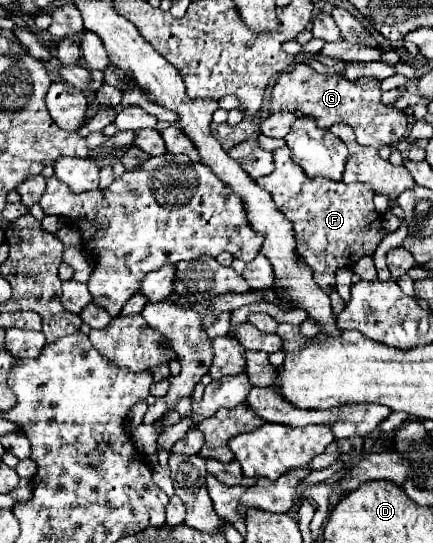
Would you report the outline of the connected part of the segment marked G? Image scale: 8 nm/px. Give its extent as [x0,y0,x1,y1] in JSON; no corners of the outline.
[270,63,406,147]

